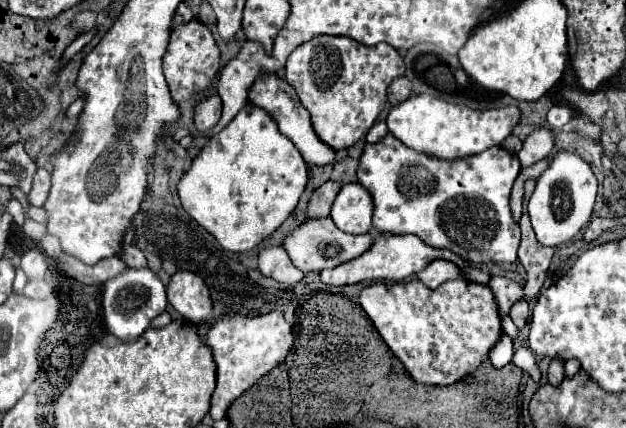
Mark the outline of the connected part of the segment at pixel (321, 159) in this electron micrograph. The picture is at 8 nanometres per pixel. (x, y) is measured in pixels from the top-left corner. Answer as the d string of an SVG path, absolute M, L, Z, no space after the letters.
M261 75L261 79L257 79L253 83L253 87L249 89L249 99L255 105L259 105L261 109L269 111L277 119L281 133L287 135L295 143L295 147L301 151L303 159L309 165L327 165L327 163L335 161L337 151L333 147L327 147L327 143L323 143L315 135L315 131L311 127L311 117L307 115L307 109L299 103L299 97L295 95L295 89L285 79L279 79L277 75Z

